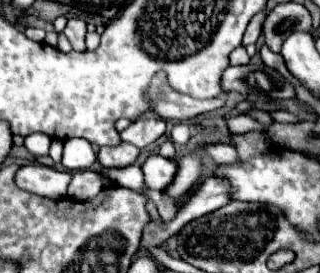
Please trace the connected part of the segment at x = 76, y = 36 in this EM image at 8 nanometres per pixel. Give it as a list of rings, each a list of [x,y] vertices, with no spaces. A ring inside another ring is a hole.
[[[70,18],[66,28],[64,28],[64,34],[66,38],[70,40],[72,48],[82,52],[84,50],[84,36],[86,36],[86,22],[80,20],[80,18]]]

